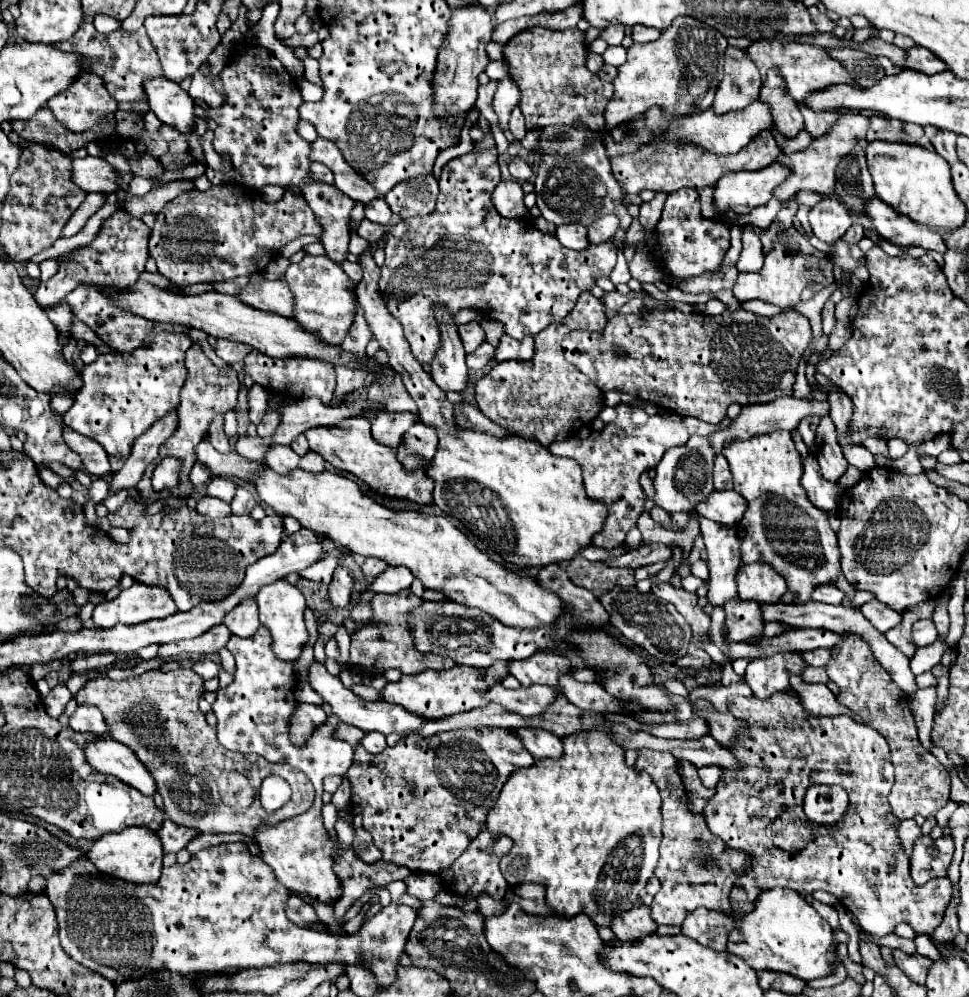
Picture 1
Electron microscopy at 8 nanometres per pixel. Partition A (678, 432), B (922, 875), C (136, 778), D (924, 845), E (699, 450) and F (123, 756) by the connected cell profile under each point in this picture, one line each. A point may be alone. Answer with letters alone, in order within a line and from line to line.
A
B D
C F
E

